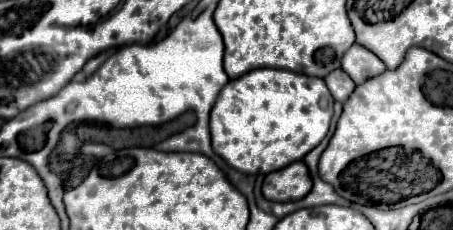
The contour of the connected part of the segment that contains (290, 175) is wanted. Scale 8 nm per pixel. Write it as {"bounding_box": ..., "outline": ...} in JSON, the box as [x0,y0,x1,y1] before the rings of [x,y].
{"bounding_box":[262,161,312,201],"outline":[[[304,161],[292,163],[292,167],[284,167],[284,171],[276,171],[266,175],[262,193],[270,201],[294,201],[308,195],[312,189],[310,171]]]}

